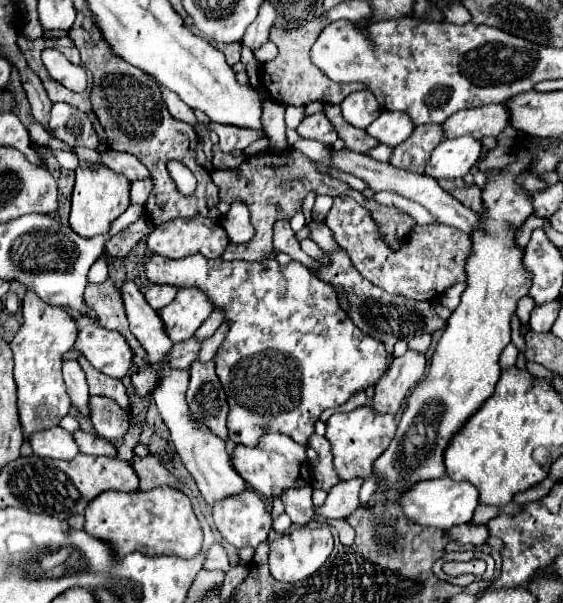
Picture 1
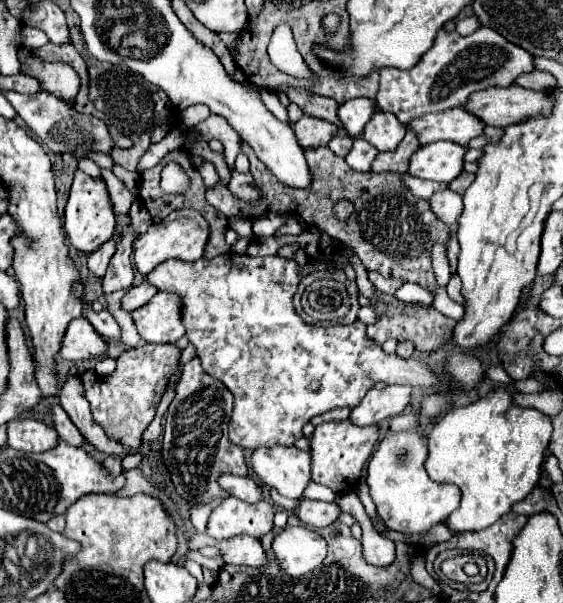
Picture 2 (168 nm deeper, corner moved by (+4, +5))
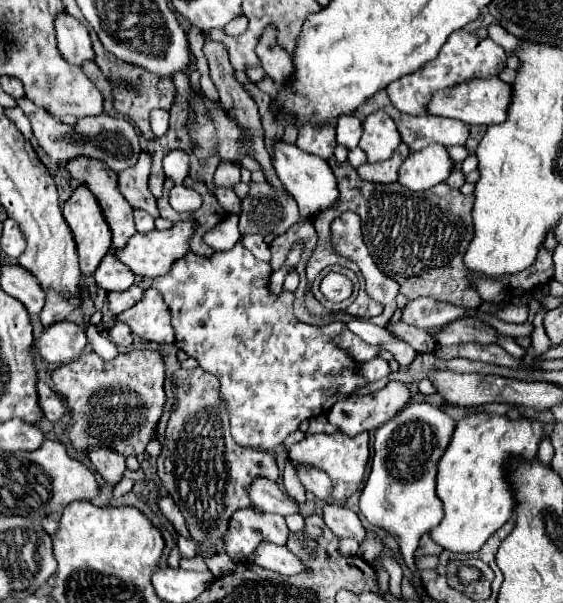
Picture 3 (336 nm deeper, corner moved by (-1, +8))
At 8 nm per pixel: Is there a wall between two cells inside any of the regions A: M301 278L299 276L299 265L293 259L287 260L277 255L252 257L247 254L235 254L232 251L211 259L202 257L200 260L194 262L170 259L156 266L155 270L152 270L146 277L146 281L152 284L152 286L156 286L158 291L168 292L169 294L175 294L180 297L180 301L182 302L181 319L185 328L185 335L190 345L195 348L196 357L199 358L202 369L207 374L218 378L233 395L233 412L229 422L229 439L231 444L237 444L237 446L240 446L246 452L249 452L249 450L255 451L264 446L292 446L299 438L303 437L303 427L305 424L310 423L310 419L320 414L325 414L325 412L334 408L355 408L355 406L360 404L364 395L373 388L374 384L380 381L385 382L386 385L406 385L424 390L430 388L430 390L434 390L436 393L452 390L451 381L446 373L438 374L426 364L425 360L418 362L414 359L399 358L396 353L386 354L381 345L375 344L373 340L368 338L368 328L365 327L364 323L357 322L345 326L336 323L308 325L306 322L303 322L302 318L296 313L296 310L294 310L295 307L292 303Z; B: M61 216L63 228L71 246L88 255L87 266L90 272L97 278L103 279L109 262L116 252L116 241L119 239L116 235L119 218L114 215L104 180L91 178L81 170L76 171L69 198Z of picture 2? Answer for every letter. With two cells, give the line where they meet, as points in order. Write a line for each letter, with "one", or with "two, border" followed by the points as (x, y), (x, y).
A: one
B: two, border (115, 233), (102, 243), (88, 255)

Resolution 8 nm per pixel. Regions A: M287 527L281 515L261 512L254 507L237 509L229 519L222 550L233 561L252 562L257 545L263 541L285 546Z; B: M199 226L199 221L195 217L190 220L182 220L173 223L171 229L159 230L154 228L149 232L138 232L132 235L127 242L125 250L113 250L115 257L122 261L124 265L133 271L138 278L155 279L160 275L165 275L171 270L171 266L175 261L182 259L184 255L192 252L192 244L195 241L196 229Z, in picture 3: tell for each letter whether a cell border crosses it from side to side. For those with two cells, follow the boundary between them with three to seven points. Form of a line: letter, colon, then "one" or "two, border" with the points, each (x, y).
A: one
B: one

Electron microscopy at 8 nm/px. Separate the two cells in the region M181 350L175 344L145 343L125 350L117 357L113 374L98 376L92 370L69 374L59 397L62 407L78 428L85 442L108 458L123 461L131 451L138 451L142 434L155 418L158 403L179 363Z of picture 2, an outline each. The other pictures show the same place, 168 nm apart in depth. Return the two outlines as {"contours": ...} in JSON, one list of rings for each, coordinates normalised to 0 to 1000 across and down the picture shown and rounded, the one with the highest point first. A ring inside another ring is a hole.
{"contours":[[[[258,569],[222,580],[208,592],[201,620],[174,624],[163,614],[140,619],[163,683],[163,695],[185,713],[199,731],[220,738],[233,748],[245,748],[252,736],[252,720],[275,693],[281,668],[318,602],[321,580],[311,570]]],[[[137,615],[123,620],[108,647],[105,673],[117,682],[128,701],[149,725],[151,733],[160,735],[174,750],[188,753],[192,760],[218,765],[220,758],[233,751],[233,745],[199,731],[185,718],[181,708],[167,700],[162,677],[156,663],[149,658],[146,632],[142,632]]]]}

